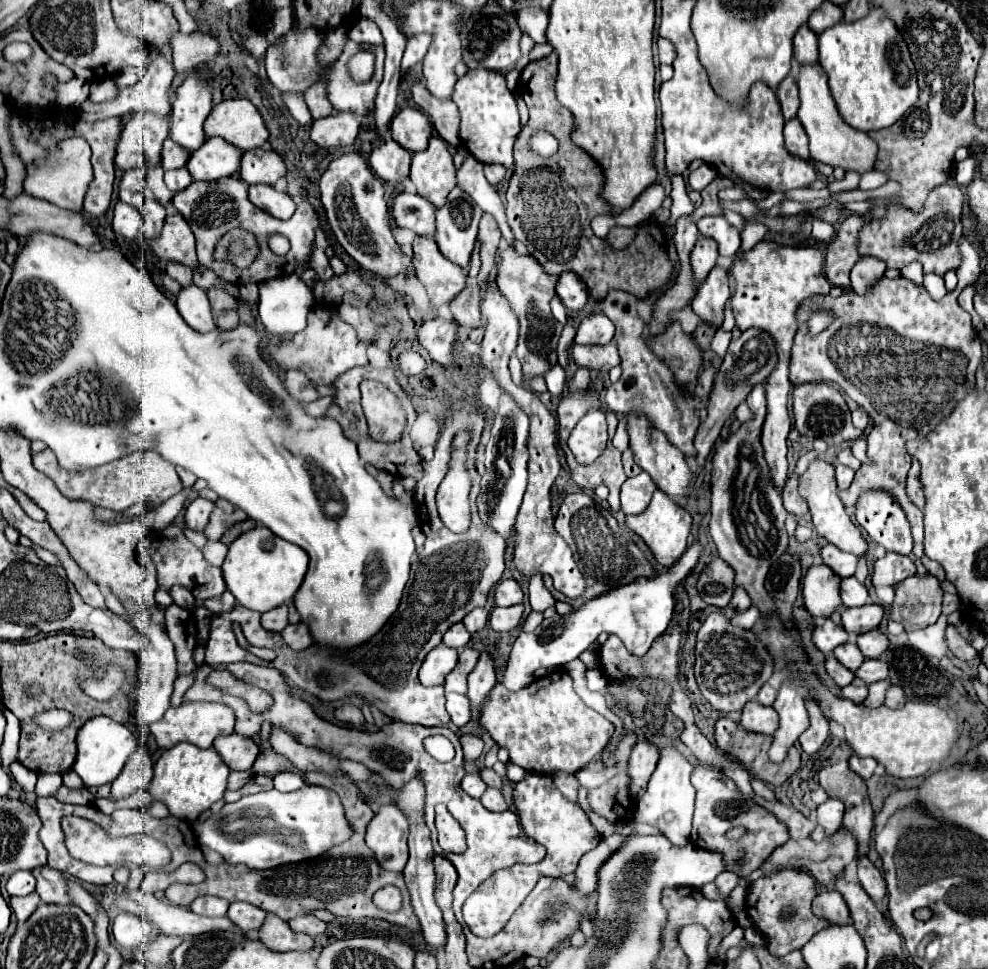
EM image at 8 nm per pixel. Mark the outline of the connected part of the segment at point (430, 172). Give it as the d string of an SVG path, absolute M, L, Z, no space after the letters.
M433 135L429 139L429 147L425 151L413 155L411 181L417 193L423 199L431 201L437 209L445 205L447 195L457 185L457 181L453 155L439 135Z

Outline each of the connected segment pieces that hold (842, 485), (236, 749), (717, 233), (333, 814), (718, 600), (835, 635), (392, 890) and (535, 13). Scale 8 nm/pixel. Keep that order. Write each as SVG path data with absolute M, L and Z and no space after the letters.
M837 465L835 471L837 471L835 477L837 477L837 485L839 485L839 489L847 489L847 487L851 485L851 481L853 481L855 471L849 469L849 467L845 467L845 465Z
M231 733L221 735L215 739L215 749L223 757L229 769L233 771L247 771L255 763L259 755L259 745L253 739L245 739L243 735Z
M715 215L715 217L703 217L697 221L699 233L705 237L711 237L717 241L719 245L719 255L729 255L733 257L741 245L741 235L739 229L733 227L731 223L727 223L727 219L723 215Z
M309 785L293 793L281 793L271 789L255 795L245 795L235 803L225 803L223 809L219 813L211 813L209 819L195 821L193 831L203 847L217 851L223 859L227 859L227 863L243 863L249 869L271 869L285 863L313 859L323 851L327 851L329 847L343 843L353 833L349 821L343 815L343 807L337 793L331 793L325 787L309 787Z
M715 555L711 563L703 567L697 579L697 589L705 603L715 607L727 607L735 589L733 567L729 567L719 555Z
M825 619L823 625L817 625L813 629L813 643L823 653L831 653L837 645L843 645L847 641L849 641L849 635L845 627L837 625L833 619Z
M387 885L387 887L379 889L379 891L373 895L373 903L375 903L381 911L387 911L387 913L397 913L397 911L401 909L403 897L401 897L399 887Z
M525 7L525 9L517 11L515 15L517 15L521 31L531 35L535 43L547 41L545 39L545 29L547 29L547 21L549 21L547 11L541 11L539 7Z

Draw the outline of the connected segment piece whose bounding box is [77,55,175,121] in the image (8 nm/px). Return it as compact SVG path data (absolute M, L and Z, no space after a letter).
M153 55L149 65L147 65L147 73L133 85L133 87L127 87L127 89L121 89L119 91L119 97L115 101L109 101L109 103L91 103L91 101L85 101L77 111L79 111L79 117L83 117L85 121L95 121L95 119L105 119L105 117L121 117L129 111L155 111L159 115L169 115L171 111L171 105L169 105L169 85L173 81L173 75L175 75L175 69L173 69L173 63L167 61L163 55Z

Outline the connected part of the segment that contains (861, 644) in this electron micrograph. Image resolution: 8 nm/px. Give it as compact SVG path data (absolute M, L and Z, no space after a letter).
M873 629L873 631L865 633L865 635L857 635L855 637L855 643L861 649L861 653L865 655L865 659L879 659L881 653L889 645L887 637L879 629Z

